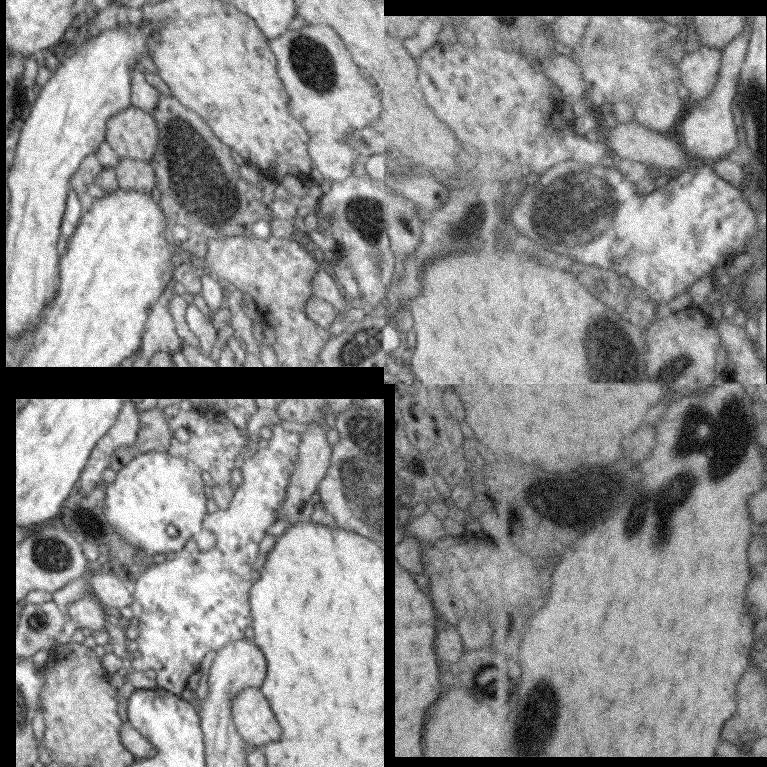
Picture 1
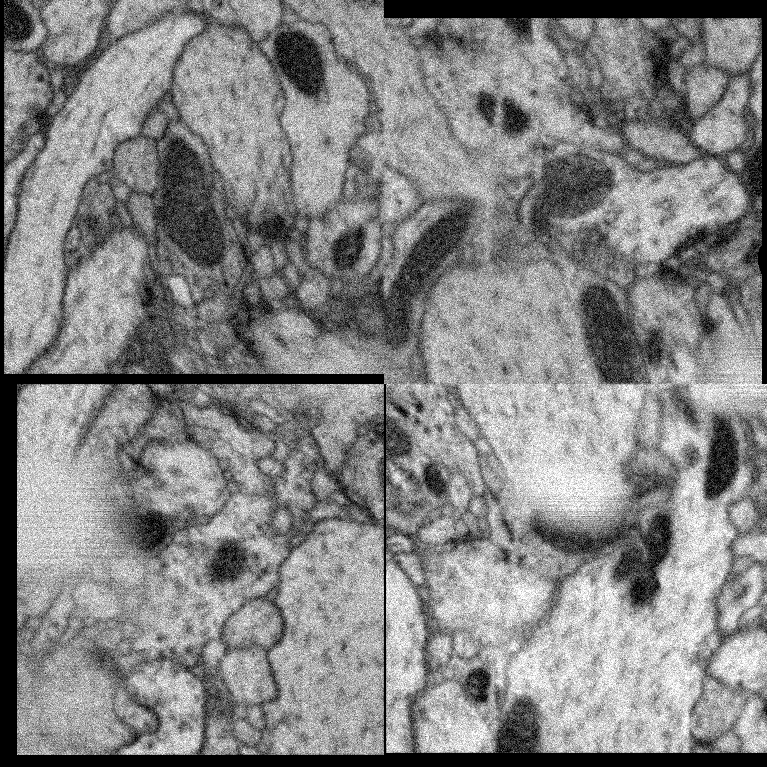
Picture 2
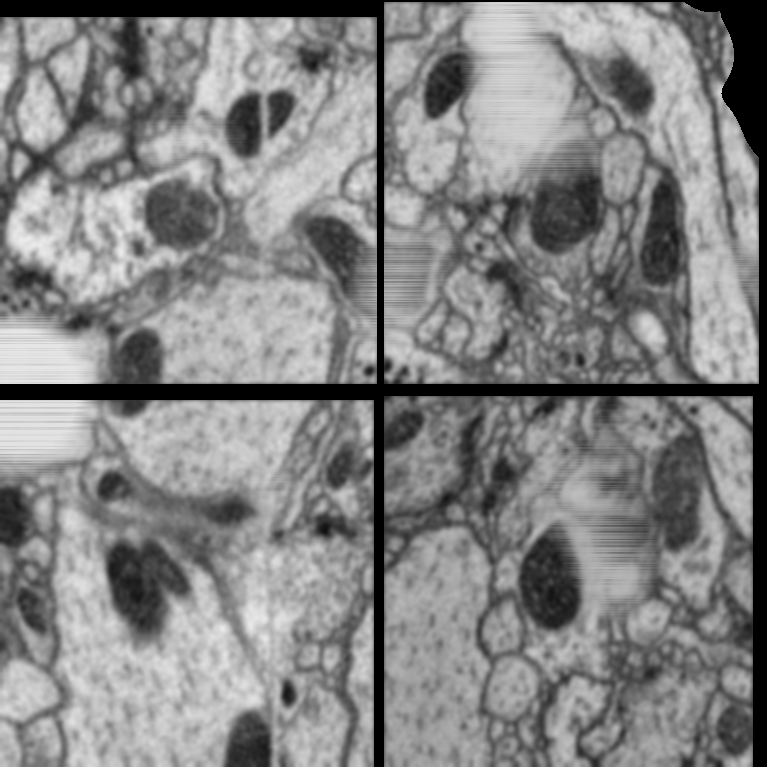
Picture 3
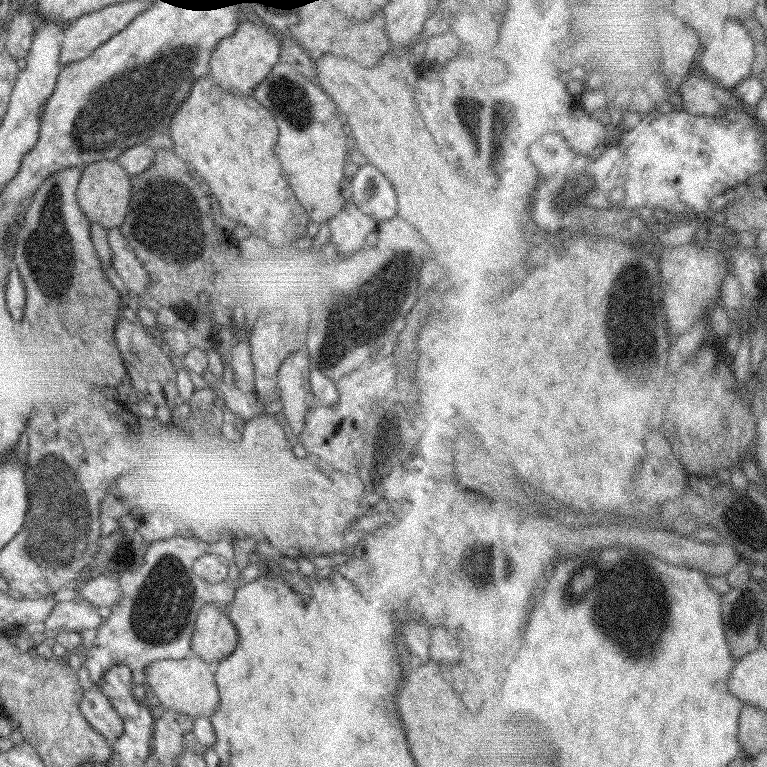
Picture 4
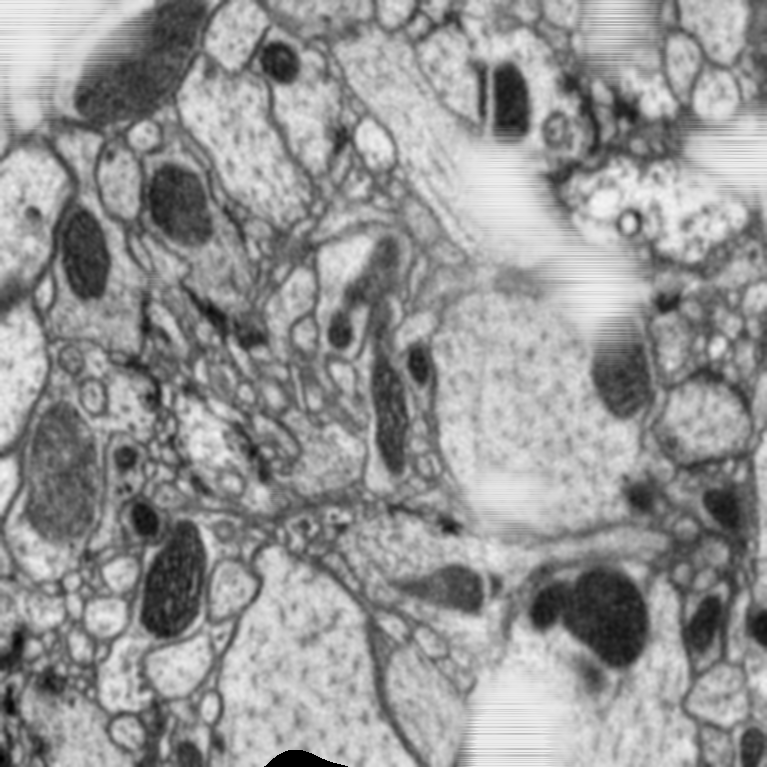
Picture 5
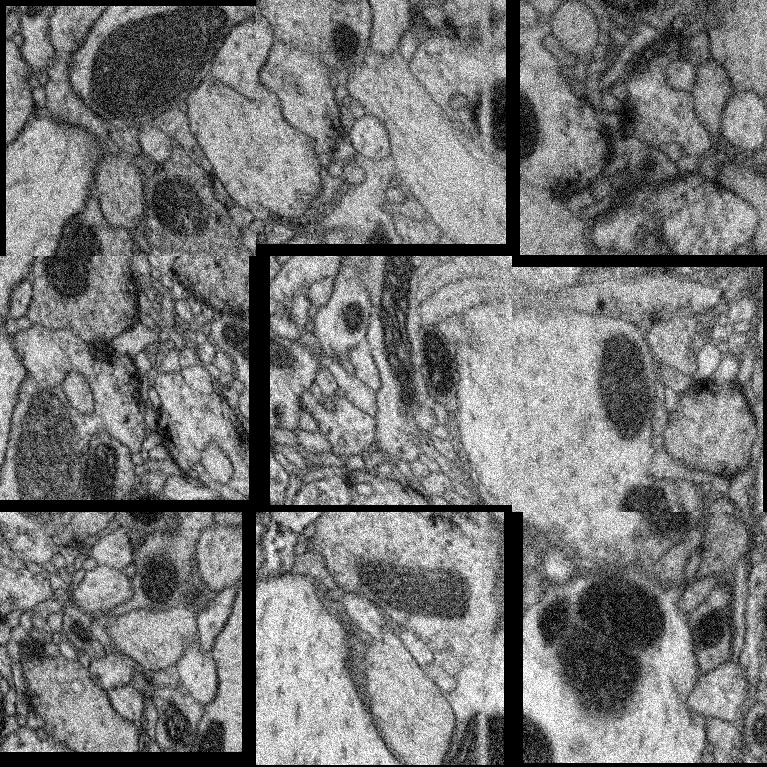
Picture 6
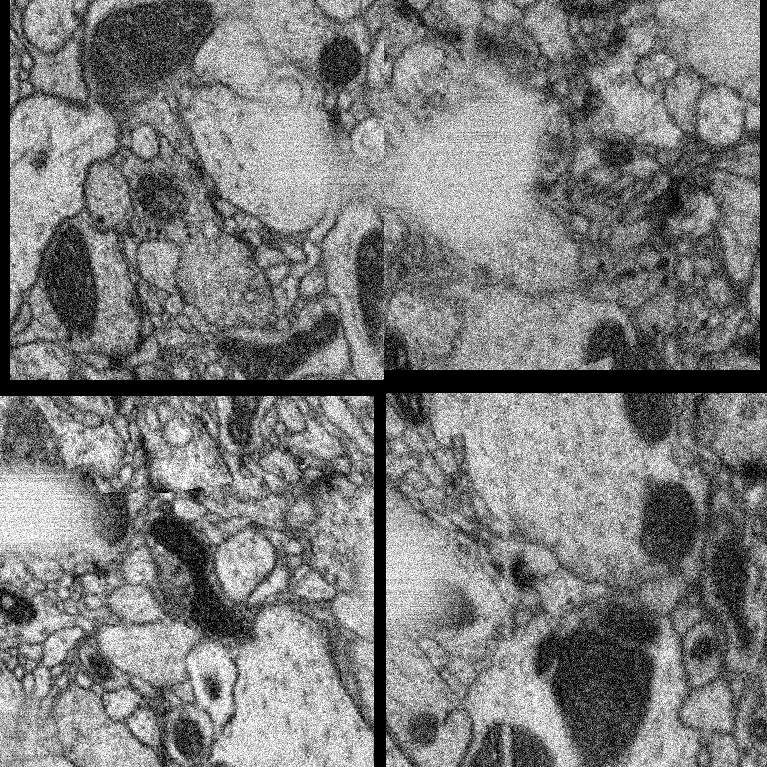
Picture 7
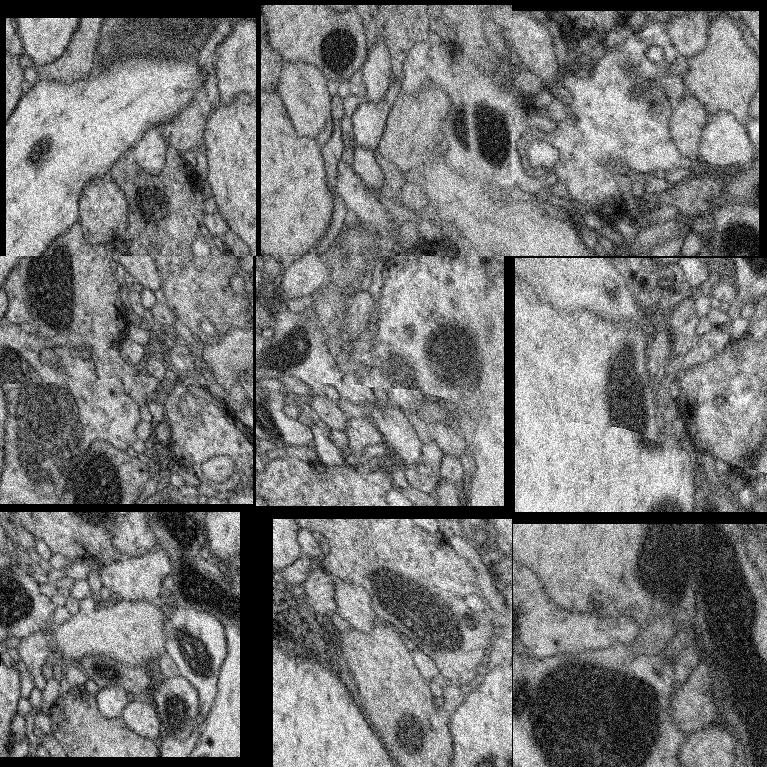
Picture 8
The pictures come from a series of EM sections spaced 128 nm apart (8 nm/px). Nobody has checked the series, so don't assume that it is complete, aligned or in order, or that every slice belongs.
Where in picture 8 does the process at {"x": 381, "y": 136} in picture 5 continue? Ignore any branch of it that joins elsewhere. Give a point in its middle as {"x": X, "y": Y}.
{"x": 369, "y": 121}

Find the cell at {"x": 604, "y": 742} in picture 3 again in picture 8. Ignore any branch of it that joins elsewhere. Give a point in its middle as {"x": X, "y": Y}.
{"x": 142, "y": 718}

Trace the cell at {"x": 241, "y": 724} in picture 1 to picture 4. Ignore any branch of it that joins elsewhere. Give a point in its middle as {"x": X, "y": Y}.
{"x": 187, "y": 686}

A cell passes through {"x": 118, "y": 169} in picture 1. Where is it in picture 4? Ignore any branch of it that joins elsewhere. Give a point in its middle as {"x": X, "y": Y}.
{"x": 126, "y": 264}

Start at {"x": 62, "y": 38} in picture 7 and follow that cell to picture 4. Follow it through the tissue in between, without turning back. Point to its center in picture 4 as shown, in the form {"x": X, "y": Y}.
{"x": 80, "y": 40}

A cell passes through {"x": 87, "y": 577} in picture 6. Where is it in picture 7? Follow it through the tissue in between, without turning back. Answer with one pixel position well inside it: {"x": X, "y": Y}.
{"x": 134, "y": 604}

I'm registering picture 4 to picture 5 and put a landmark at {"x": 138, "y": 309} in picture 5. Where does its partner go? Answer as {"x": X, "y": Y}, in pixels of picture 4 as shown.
{"x": 107, "y": 326}

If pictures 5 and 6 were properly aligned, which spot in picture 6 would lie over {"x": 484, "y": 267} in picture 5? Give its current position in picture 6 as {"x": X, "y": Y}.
{"x": 500, "y": 263}

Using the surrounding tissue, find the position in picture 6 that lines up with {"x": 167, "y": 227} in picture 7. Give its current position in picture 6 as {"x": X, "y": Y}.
{"x": 177, "y": 233}

